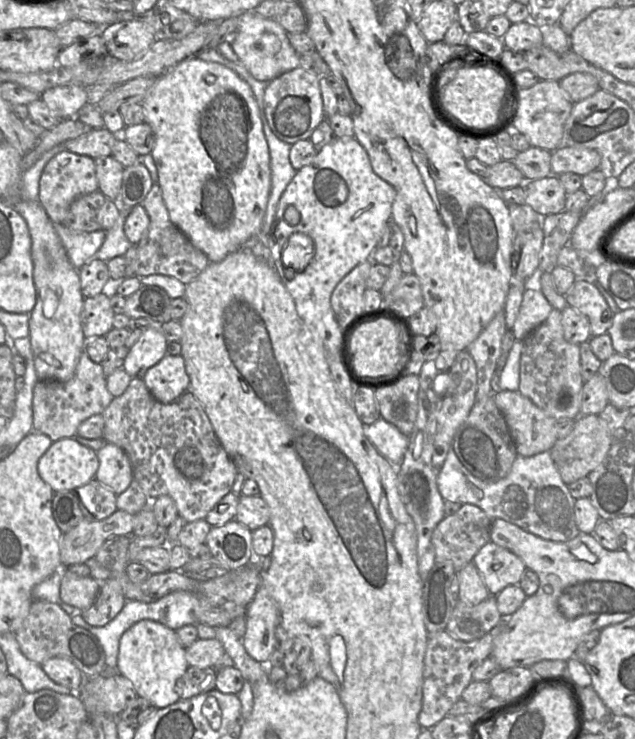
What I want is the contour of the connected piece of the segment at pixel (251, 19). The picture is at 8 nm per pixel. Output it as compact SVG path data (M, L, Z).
M255 11L239 15L238 29L231 44L238 61L258 81L269 83L280 75L300 67L300 55L291 46L288 33L272 18L265 18Z

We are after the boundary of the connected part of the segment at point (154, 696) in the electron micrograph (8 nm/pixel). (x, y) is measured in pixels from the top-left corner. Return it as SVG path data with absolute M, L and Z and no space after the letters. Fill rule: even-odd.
M141 620L123 633L116 669L131 681L138 697L148 701L153 708L165 708L181 699L176 683L189 668L185 649L174 630L156 621Z

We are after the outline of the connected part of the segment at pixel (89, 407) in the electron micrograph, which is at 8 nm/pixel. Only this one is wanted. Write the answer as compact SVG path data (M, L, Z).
M82 351L74 376L65 382L39 380L33 389L33 431L47 435L52 442L77 435L78 426L87 418L102 414L113 400L107 389L106 377L100 363L93 362L85 351Z

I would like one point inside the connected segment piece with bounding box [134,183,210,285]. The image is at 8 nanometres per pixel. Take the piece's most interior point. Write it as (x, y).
(163, 249)

